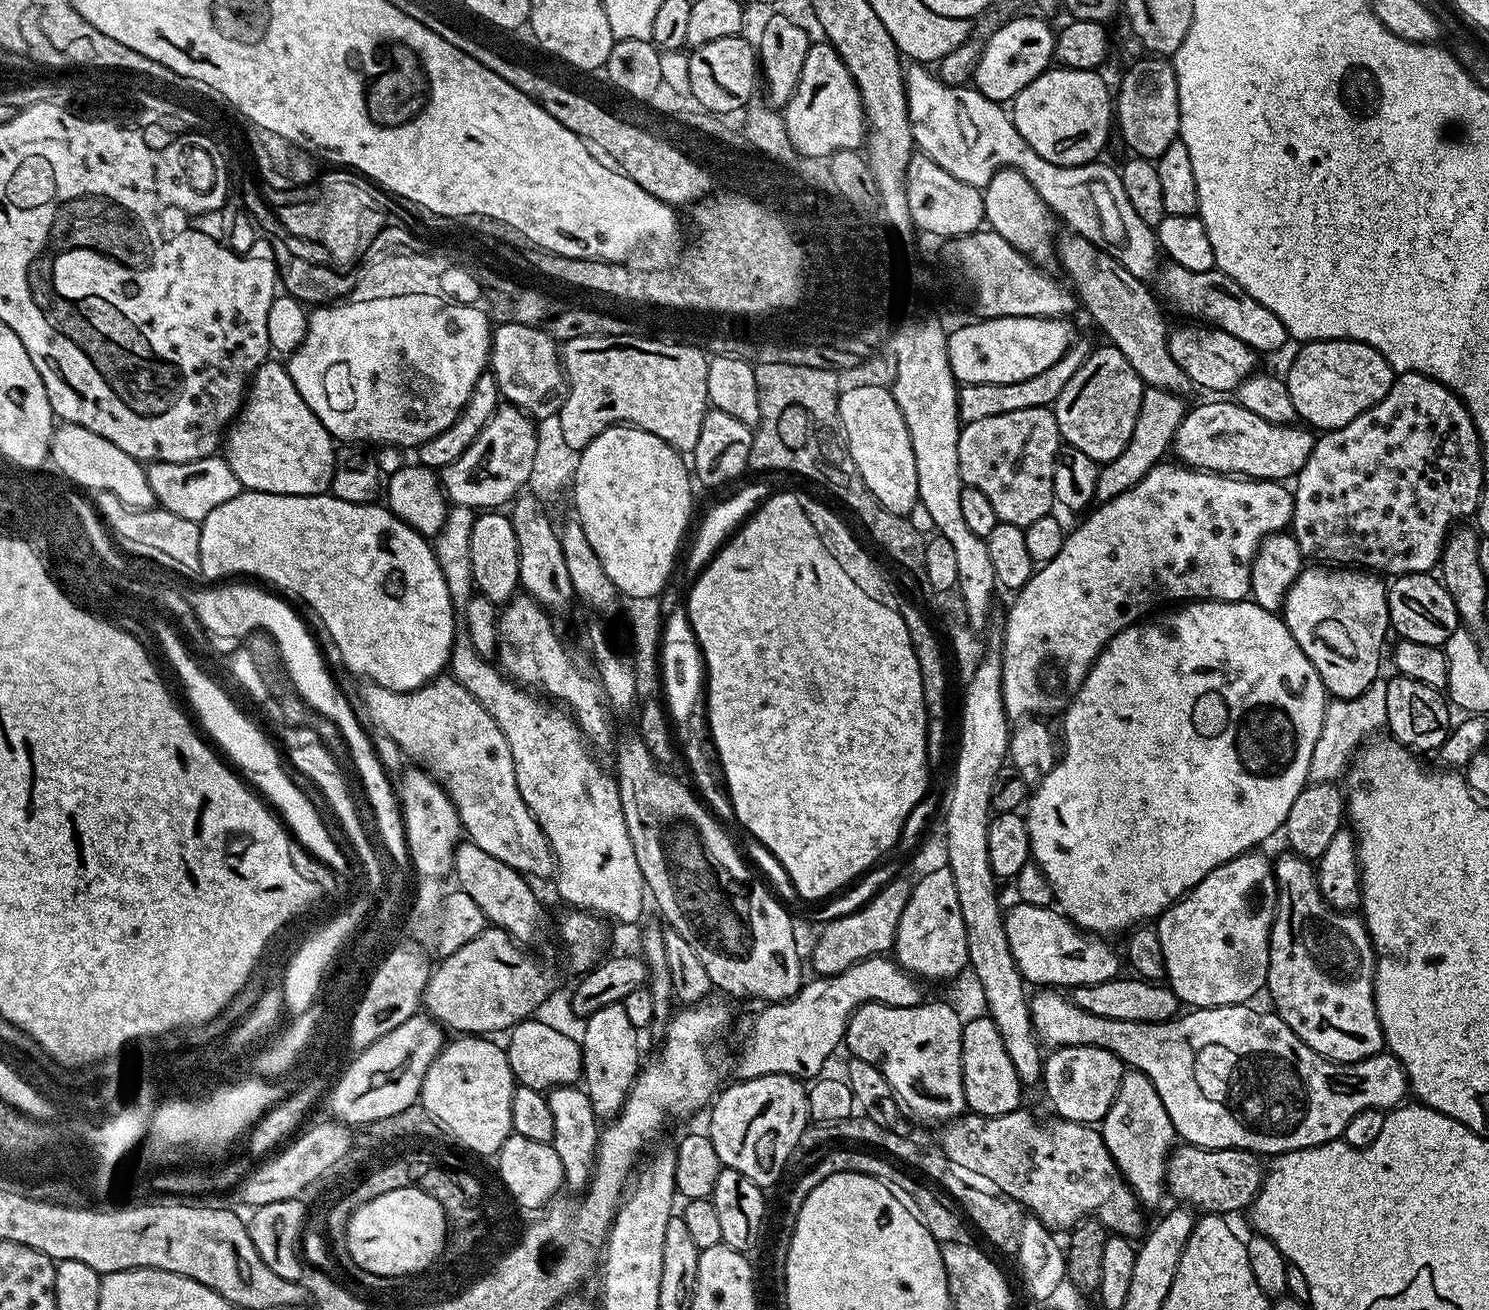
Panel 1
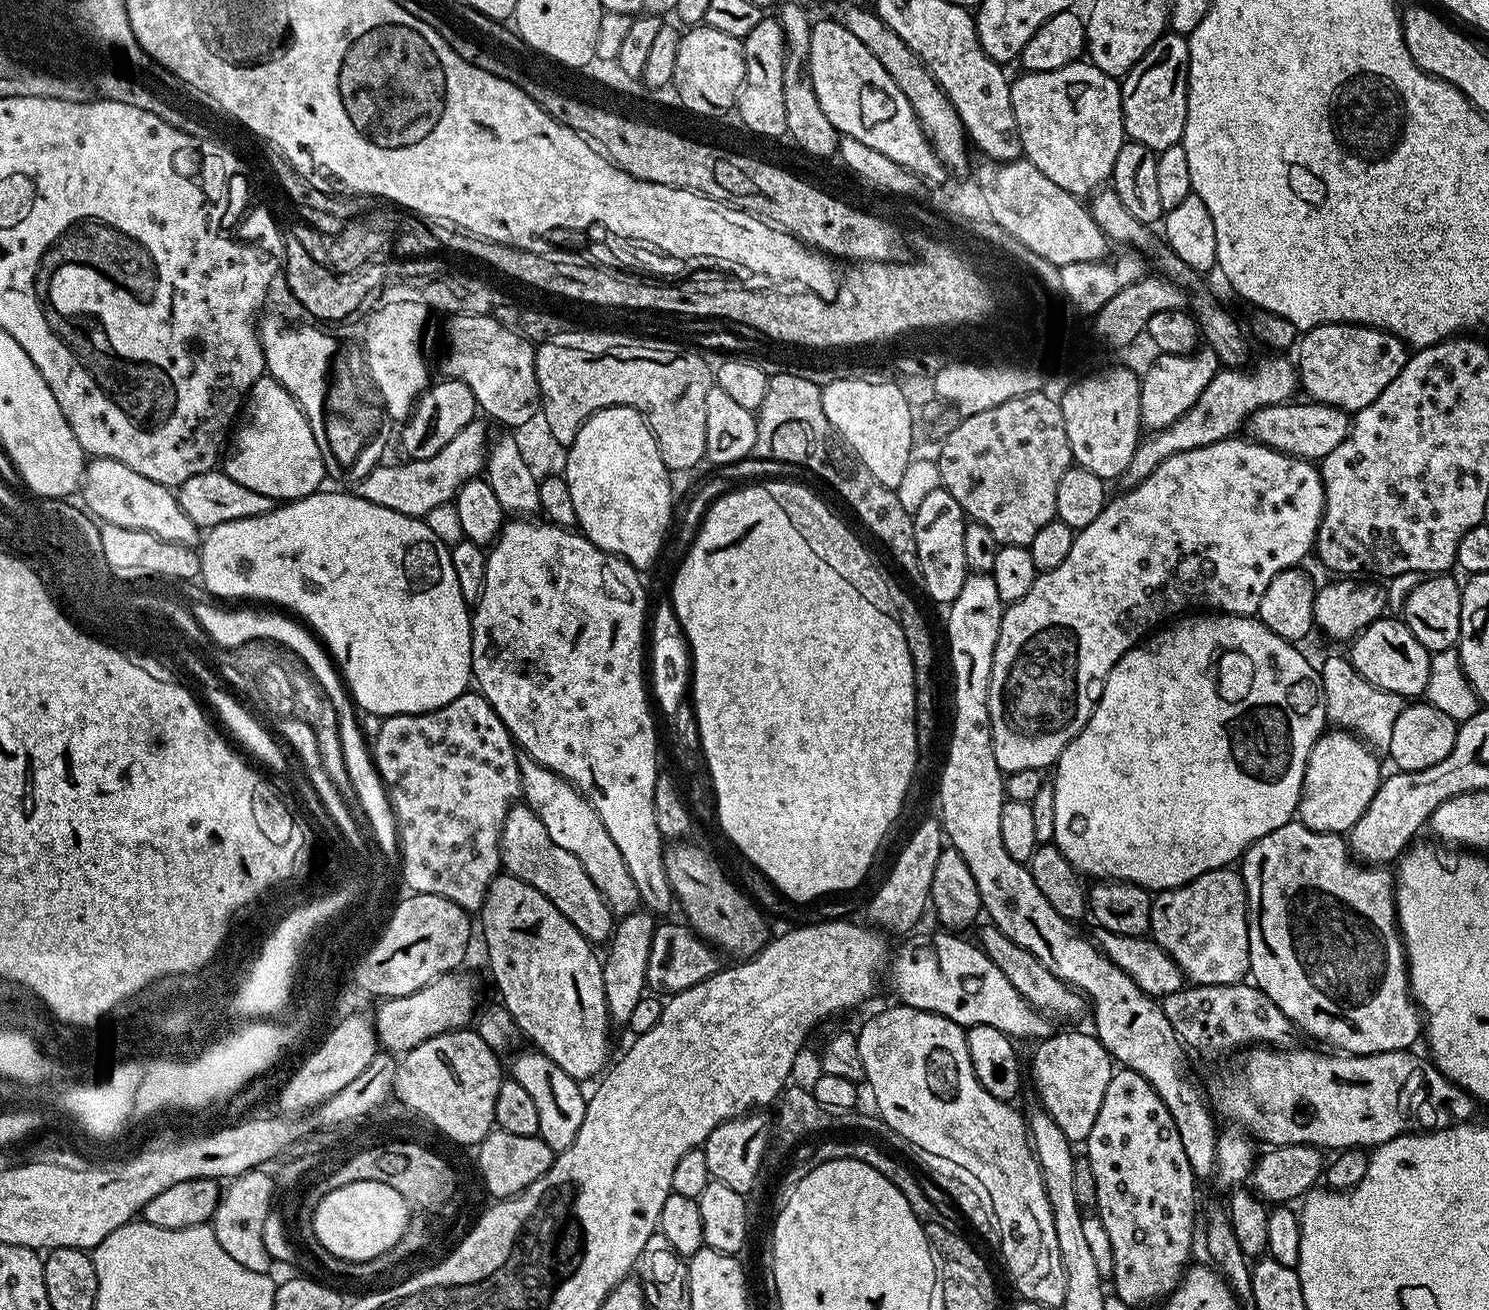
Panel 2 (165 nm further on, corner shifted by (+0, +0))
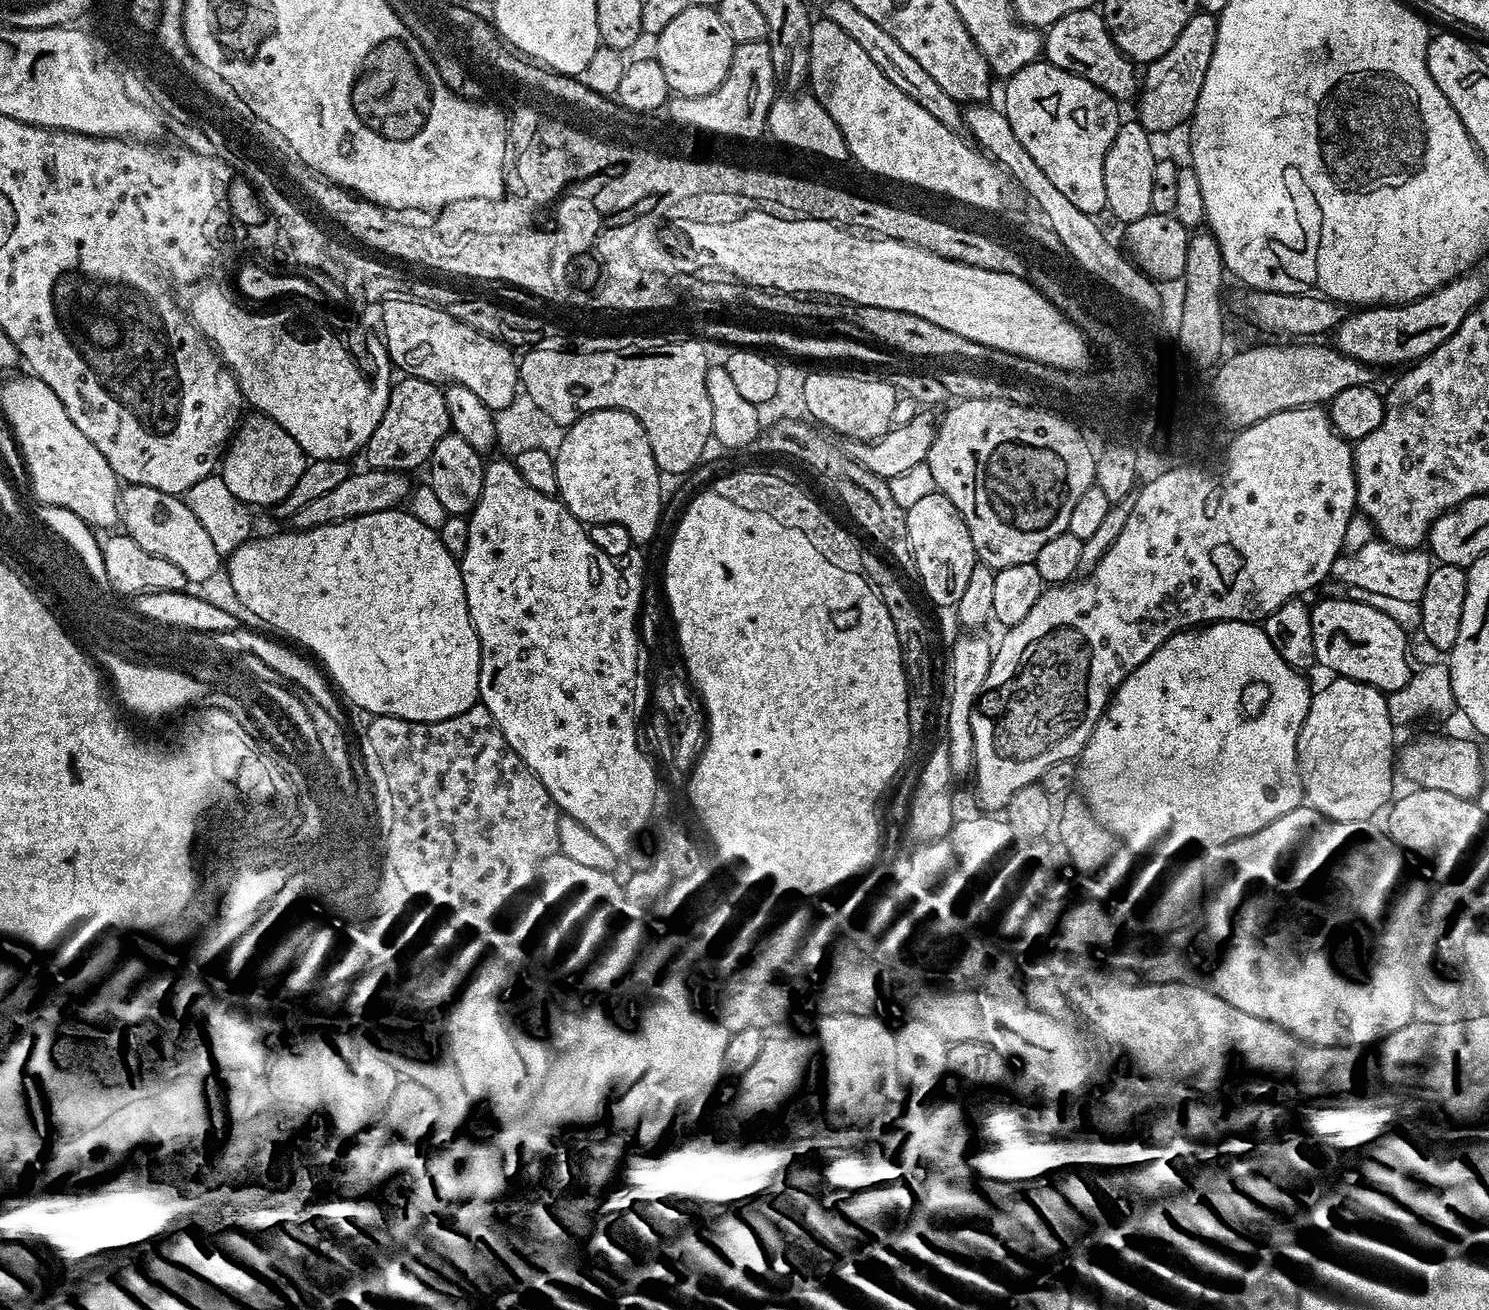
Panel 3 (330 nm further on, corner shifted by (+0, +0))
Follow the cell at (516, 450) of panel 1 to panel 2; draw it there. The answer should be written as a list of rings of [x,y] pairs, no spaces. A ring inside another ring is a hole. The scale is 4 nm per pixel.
[[[483,419],[471,420],[466,430],[459,432],[447,446],[442,446],[434,458],[405,459],[404,464],[377,464],[374,470],[370,470],[370,474],[366,474],[366,478],[354,485],[355,495],[366,498],[366,502],[386,506],[386,510],[398,510],[398,514],[417,518],[434,510],[434,506],[455,501],[456,491],[467,480],[477,479],[485,471],[490,440],[487,426]]]

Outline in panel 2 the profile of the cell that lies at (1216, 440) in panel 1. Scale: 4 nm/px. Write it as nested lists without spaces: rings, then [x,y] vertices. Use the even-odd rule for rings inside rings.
[[[1296,403],[1271,404],[1258,410],[1246,421],[1247,435],[1257,444],[1264,444],[1268,448],[1286,453],[1287,456],[1298,456],[1302,460],[1319,462],[1348,437],[1349,413],[1329,404]]]

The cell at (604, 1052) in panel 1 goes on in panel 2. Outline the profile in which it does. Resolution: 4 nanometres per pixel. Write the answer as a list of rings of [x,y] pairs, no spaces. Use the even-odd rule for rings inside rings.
[[[637,910],[619,917],[620,925],[612,936],[608,957],[602,960],[602,982],[606,994],[608,1019],[613,1025],[627,1025],[634,1006],[646,995],[646,966],[650,956],[650,942],[656,932],[657,917],[647,910]]]

